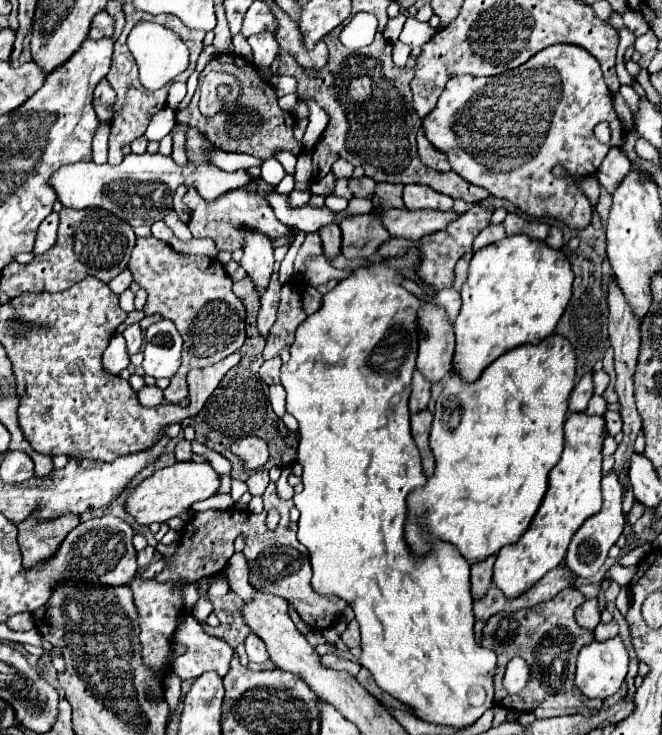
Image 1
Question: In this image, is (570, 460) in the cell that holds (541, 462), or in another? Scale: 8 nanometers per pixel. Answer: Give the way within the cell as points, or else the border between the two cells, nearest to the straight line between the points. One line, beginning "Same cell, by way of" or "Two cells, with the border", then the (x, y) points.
Two cells, with the border (535, 517), (548, 488), (549, 472), (557, 465), (564, 450), (564, 425), (565, 420), (568, 418), (569, 406)

